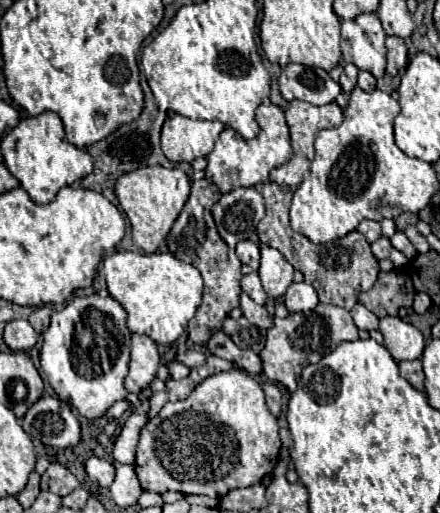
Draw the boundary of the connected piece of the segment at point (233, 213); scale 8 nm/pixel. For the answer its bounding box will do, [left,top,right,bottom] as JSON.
[212,187,264,249]

